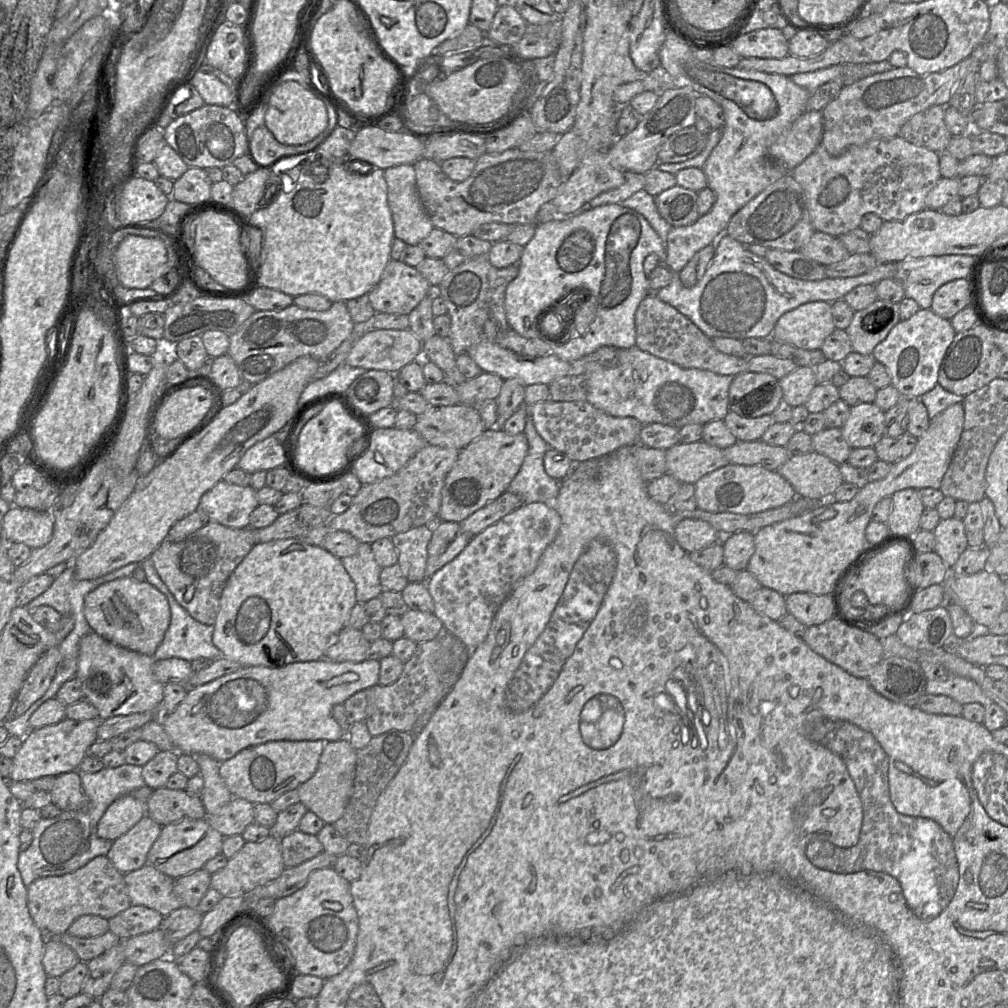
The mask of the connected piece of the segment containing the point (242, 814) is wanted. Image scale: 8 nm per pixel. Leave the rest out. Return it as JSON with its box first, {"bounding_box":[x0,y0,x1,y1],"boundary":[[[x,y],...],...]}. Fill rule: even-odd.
{"bounding_box":[204,797,254,837],"boundary":[[[239,797],[222,807],[219,812],[204,818],[208,824],[224,837],[241,835],[245,828],[254,822],[254,804]]]}

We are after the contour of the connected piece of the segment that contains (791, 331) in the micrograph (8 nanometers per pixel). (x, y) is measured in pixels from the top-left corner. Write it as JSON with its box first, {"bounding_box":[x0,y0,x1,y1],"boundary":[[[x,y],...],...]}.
{"bounding_box":[765,301,835,350],"boundary":[[[813,301],[784,313],[776,322],[771,337],[765,339],[817,350],[835,329],[831,303]]]}

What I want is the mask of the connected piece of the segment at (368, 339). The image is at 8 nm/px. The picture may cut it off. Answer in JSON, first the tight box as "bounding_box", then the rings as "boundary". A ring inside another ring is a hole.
{"bounding_box":[345,329,422,373],"boundary":[[[409,329],[368,330],[353,346],[345,364],[397,373],[422,351],[422,341]]]}

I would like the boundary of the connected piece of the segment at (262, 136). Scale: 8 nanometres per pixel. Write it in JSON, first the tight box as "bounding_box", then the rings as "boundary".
{"bounding_box":[249,124,332,169],"boundary":[[[327,124],[327,128],[308,144],[291,146],[279,143],[265,125],[259,126],[249,140],[253,161],[259,168],[269,169],[281,161],[294,157],[299,152],[317,147],[332,131]]]}

